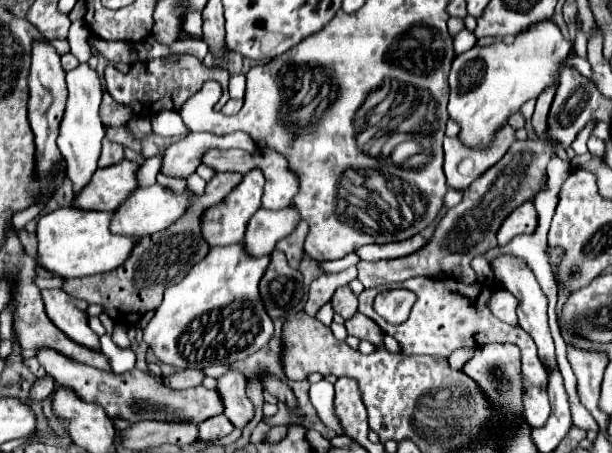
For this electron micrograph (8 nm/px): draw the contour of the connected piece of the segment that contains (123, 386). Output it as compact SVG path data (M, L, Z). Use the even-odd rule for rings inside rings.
M40 349L36 359L46 369L46 373L50 377L54 377L56 383L72 387L84 401L94 401L94 403L102 405L110 419L126 419L130 423L148 421L148 419L152 419L152 421L188 421L188 423L200 425L208 417L222 413L220 395L214 389L206 389L202 385L176 391L176 389L170 389L164 383L160 383L150 373L144 373L138 369L132 369L126 373L102 371L102 369L94 369L94 367L76 363L76 361L56 353L54 349Z

